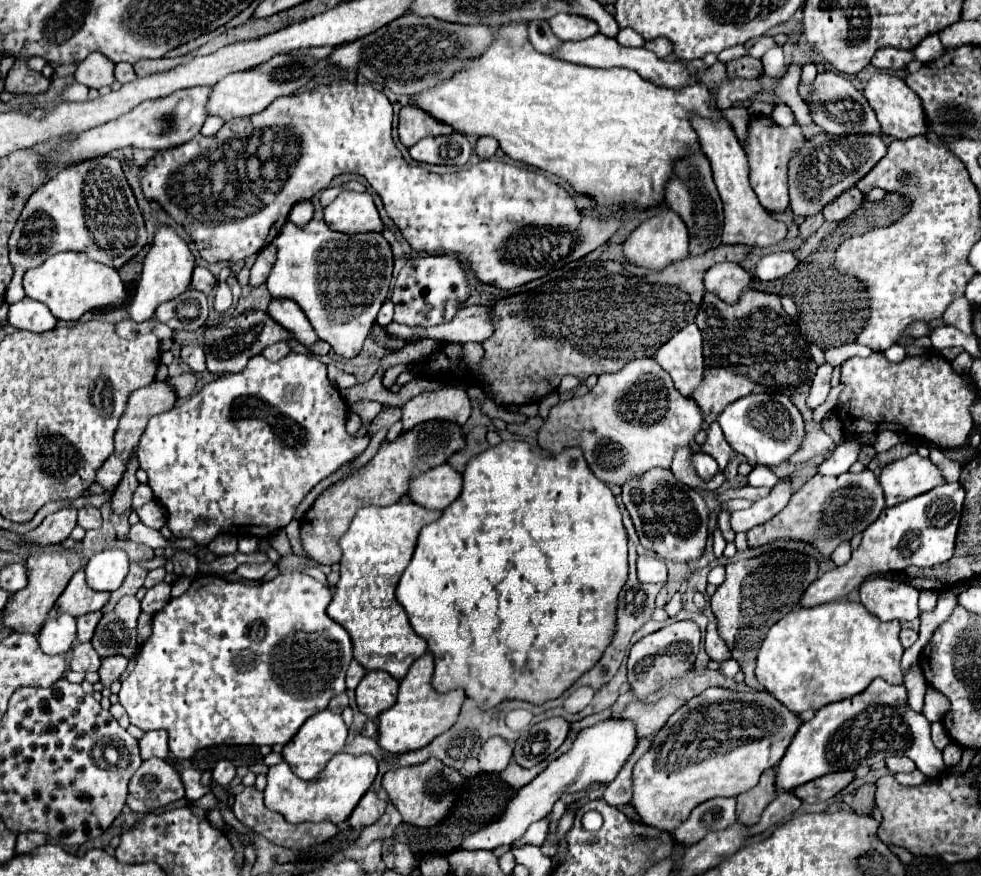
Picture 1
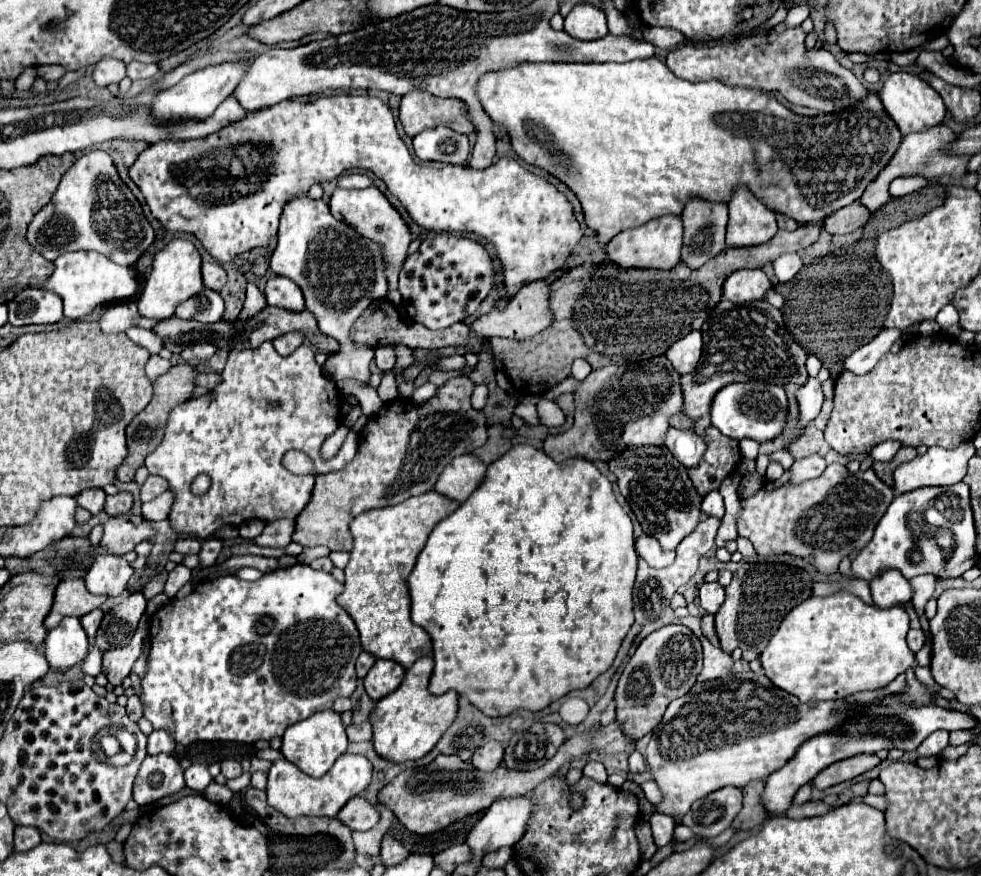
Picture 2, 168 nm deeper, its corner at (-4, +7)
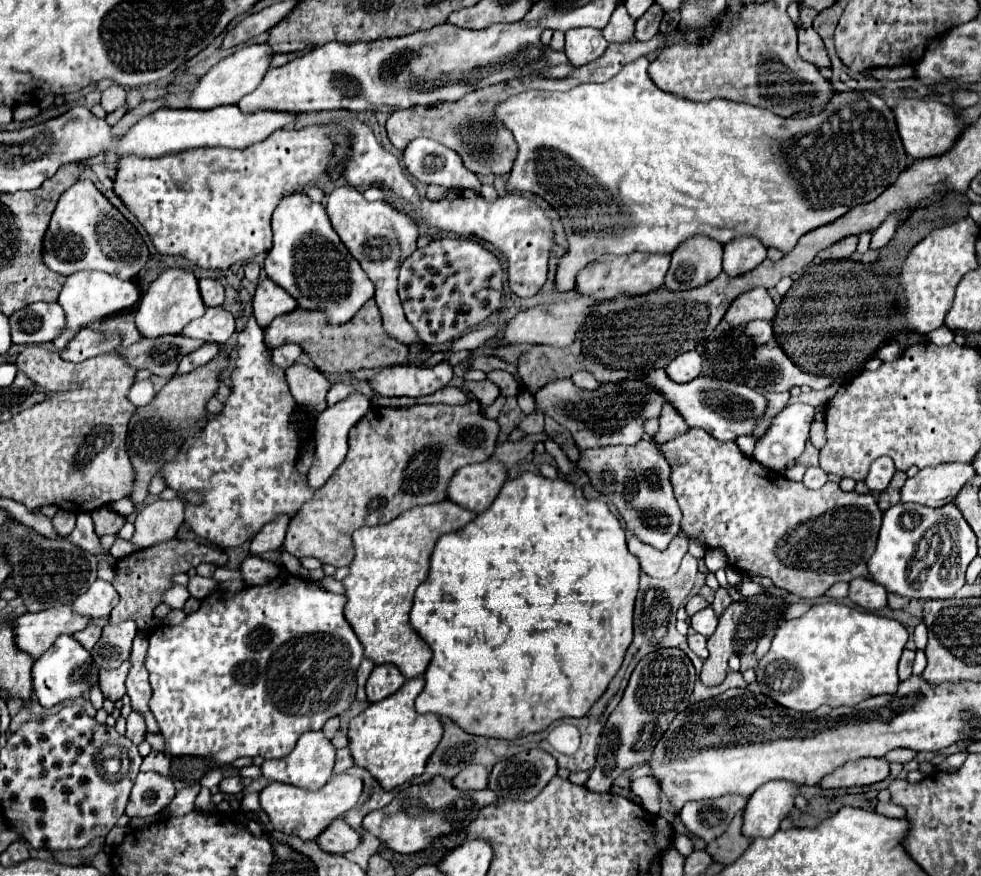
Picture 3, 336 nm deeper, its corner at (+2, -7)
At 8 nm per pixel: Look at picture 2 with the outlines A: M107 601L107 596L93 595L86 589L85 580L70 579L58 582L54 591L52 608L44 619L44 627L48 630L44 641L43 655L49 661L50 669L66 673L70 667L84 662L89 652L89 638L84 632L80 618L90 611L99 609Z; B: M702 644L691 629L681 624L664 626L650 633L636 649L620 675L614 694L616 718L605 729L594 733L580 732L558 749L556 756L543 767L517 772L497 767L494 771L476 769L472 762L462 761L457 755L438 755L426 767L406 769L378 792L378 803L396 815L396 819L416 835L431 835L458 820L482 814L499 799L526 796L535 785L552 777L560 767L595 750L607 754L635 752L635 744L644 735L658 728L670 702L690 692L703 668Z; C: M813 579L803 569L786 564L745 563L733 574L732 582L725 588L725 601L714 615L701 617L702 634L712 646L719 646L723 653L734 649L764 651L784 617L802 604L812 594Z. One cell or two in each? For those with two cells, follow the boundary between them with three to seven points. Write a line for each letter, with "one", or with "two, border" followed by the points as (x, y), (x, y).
A: two, border (79, 618), (77, 616), (66, 616), (48, 631)
B: two, border (615, 720), (621, 732), (635, 743)
C: two, border (715, 616), (714, 627), (719, 645)

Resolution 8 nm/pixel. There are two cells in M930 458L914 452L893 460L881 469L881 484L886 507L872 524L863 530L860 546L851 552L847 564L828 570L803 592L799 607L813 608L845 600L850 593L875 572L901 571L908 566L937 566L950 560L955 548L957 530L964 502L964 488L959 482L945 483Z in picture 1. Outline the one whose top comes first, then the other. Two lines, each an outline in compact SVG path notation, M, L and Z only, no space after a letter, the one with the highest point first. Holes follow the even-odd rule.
M914 452L906 458L893 460L881 469L881 484L886 507L896 506L944 484L938 467L930 458Z
M959 482L939 484L929 492L883 508L878 519L863 530L862 542L852 550L851 560L811 582L798 602L799 607L813 608L819 604L845 600L864 583L868 575L875 572L901 571L908 566L925 568L950 560L963 510L964 491Z

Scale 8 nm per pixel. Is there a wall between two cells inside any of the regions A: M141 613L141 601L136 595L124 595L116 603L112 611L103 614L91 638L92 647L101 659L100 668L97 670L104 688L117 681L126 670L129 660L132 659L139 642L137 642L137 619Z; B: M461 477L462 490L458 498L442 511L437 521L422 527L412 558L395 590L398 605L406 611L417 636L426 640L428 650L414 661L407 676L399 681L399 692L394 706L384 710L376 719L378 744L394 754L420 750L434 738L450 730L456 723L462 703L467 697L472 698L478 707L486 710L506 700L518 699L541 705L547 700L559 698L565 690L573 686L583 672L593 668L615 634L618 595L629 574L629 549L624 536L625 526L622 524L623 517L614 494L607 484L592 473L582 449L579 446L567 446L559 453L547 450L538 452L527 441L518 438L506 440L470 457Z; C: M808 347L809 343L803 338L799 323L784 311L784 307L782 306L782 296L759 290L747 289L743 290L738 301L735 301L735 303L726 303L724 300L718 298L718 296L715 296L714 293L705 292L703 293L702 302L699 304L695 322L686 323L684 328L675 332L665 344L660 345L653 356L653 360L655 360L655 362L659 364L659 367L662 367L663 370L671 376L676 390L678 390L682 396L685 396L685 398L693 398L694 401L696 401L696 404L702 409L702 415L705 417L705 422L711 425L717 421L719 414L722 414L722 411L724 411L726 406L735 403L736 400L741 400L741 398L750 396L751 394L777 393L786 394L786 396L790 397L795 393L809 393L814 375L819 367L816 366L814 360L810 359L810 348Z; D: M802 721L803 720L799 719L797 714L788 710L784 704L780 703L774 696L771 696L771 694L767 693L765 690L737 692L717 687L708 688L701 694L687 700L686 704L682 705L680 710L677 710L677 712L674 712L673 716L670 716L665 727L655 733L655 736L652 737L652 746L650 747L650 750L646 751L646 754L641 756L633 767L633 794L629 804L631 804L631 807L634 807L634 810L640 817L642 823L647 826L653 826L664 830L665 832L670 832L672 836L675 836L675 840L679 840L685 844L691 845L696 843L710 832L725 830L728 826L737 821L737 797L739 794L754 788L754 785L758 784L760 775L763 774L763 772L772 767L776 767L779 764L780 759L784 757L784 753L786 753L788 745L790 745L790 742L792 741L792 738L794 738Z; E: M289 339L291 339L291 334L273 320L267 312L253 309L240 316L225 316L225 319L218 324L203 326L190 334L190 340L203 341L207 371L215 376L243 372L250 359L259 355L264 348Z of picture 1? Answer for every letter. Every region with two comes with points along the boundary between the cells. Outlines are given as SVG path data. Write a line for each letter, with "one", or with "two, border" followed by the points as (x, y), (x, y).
A: two, border (100, 658), (118, 654), (128, 661)
B: two, border (428, 650), (434, 661), (432, 686), (441, 692), (461, 687), (467, 696)
C: two, border (695, 322), (702, 337), (705, 369), (704, 378), (693, 392), (692, 397)
D: two, border (736, 797), (716, 796), (706, 799), (671, 833)
E: one

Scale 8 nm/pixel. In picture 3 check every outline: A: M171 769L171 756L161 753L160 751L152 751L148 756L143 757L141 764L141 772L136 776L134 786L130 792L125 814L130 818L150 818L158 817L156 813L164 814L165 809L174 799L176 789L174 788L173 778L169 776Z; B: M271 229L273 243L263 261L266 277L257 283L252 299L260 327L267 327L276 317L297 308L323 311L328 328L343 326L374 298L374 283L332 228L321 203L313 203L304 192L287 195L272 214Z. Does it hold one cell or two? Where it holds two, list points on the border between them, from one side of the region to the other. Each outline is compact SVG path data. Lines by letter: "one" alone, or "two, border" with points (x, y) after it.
A: two, border (141, 772), (154, 770), (168, 776)
B: two, border (266, 277), (269, 277), (281, 286), (296, 301), (298, 307)

